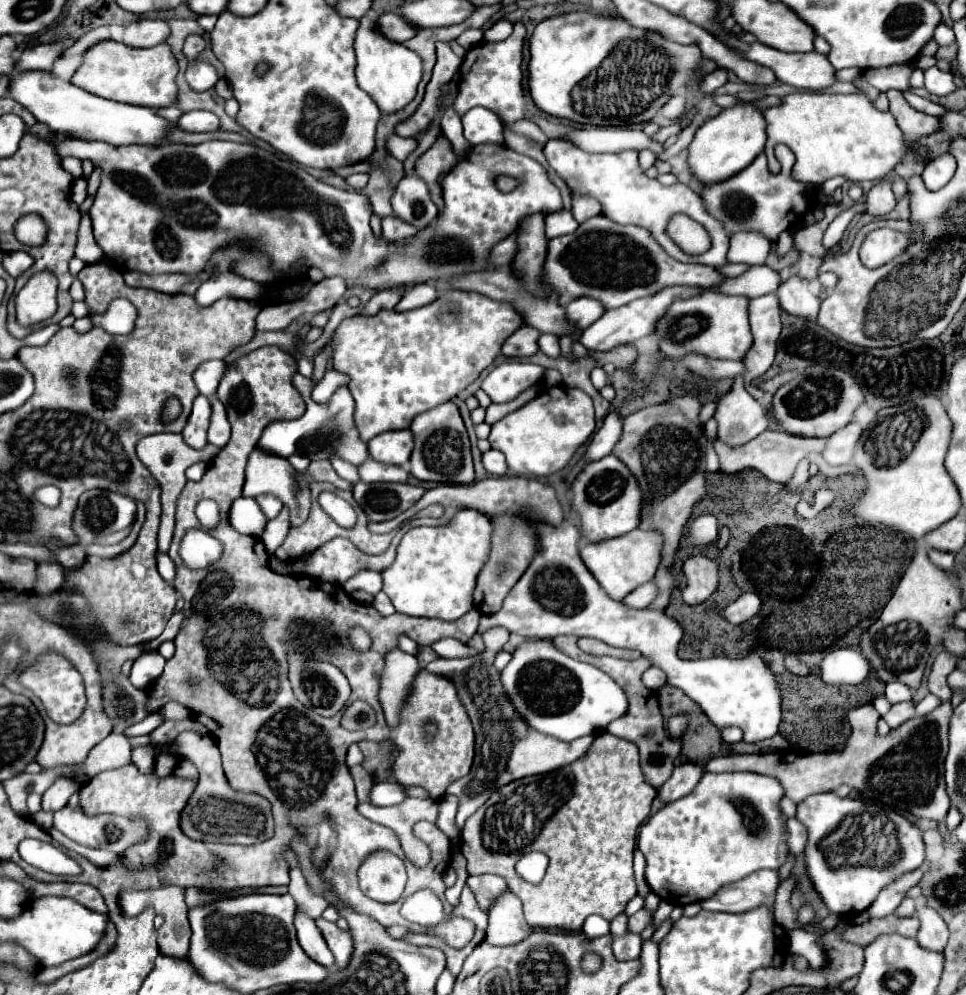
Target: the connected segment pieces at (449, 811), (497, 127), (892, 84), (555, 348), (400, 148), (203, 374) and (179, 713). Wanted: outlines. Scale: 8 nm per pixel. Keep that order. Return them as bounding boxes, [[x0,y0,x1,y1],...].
[[437,795,459,837],[463,107,503,147],[865,63,913,91],[539,333,561,357],[387,133,417,159],[193,361,227,397],[161,701,189,719]]

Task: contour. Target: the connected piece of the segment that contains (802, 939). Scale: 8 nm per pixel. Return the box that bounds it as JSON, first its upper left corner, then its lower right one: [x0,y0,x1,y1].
[789,931,827,969]

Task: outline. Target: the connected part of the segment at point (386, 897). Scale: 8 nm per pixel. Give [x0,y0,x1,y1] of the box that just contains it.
[359,851,405,903]

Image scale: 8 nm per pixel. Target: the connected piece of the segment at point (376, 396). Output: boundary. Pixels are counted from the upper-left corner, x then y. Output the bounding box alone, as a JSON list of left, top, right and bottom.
[327,291,521,441]

